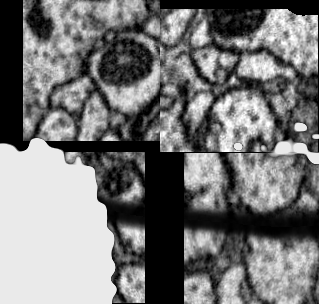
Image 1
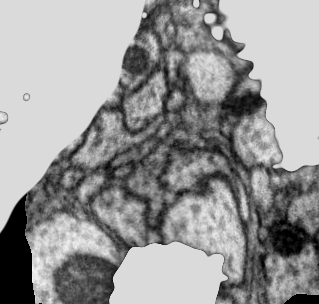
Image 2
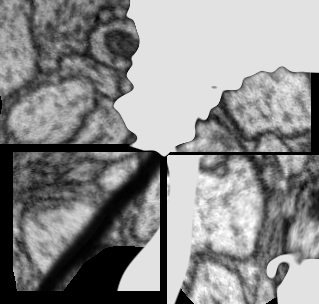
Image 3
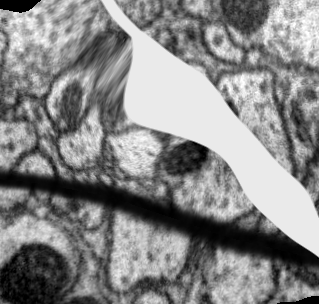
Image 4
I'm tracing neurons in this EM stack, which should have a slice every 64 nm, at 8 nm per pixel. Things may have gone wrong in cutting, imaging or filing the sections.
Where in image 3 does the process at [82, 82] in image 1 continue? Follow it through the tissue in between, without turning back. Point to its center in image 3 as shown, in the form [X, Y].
[103, 76]

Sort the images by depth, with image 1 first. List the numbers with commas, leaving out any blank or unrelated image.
1, 2, 3, 4

